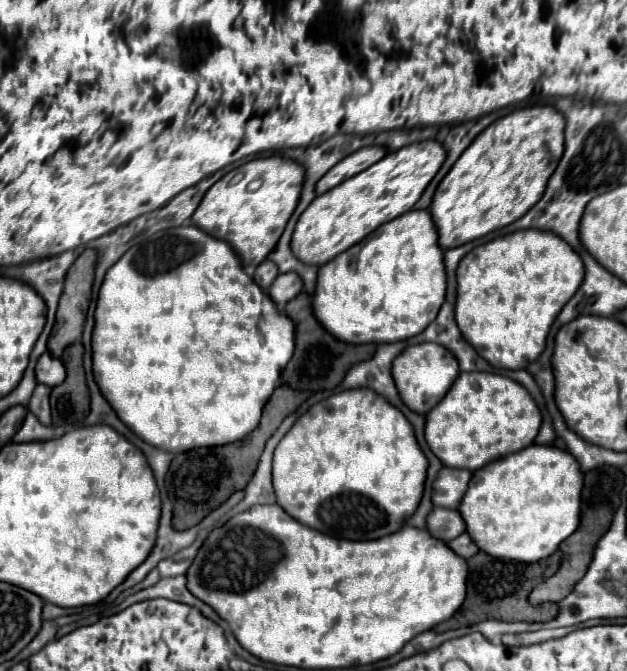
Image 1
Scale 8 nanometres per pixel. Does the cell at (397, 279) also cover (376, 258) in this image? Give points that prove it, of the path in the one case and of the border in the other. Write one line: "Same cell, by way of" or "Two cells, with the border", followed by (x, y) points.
Same cell, by way of (400, 278), (397, 291)

